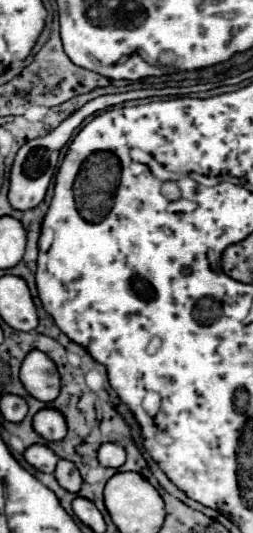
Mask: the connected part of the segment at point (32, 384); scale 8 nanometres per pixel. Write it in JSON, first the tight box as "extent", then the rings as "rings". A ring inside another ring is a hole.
{"extent":[19,349,59,403],"rings":[[[33,349],[25,357],[19,377],[21,377],[21,383],[25,385],[25,389],[39,401],[51,403],[59,395],[59,373],[57,373],[57,367],[39,349]]]}

